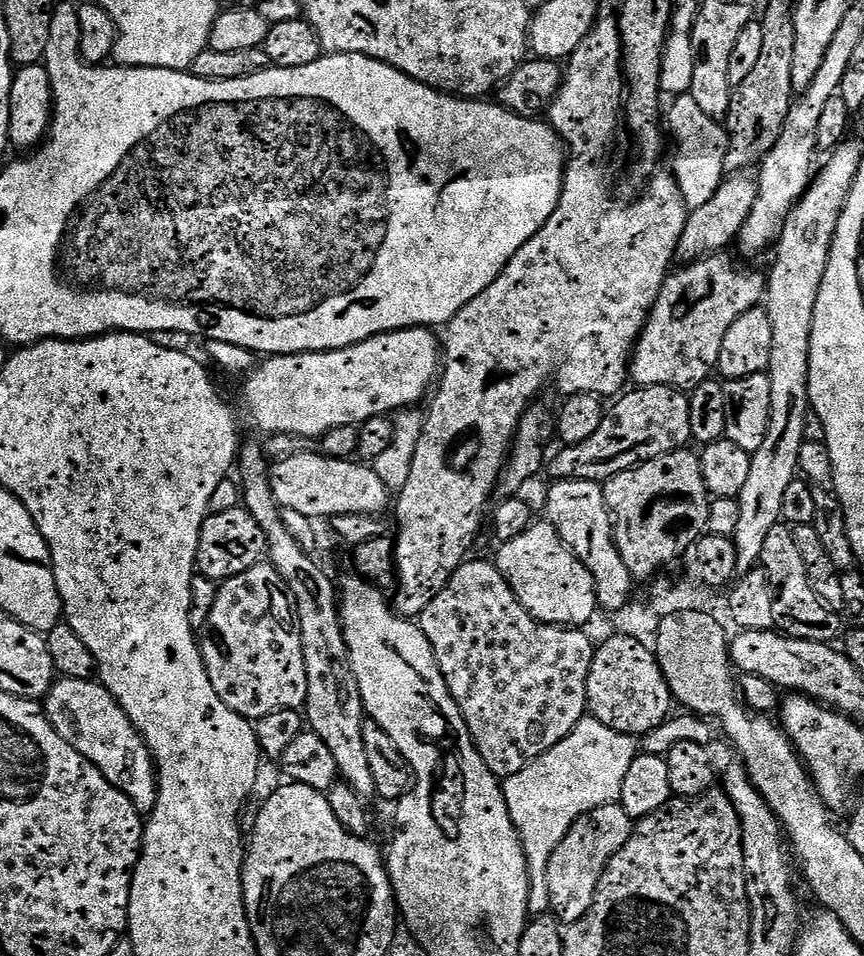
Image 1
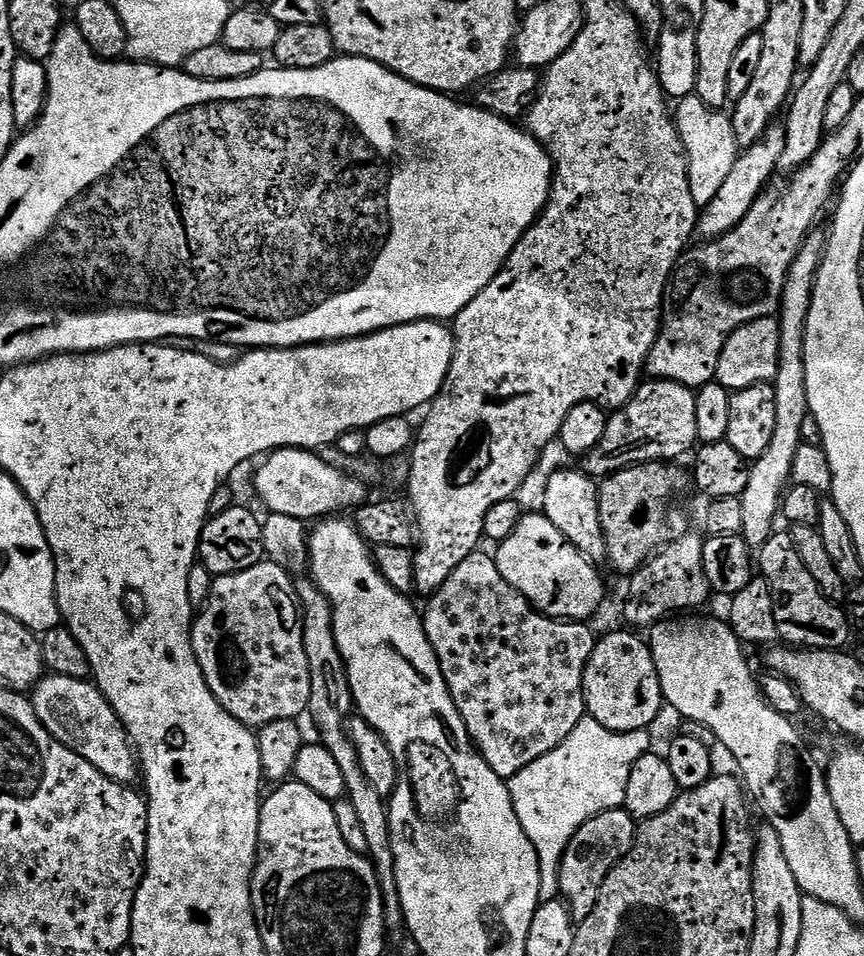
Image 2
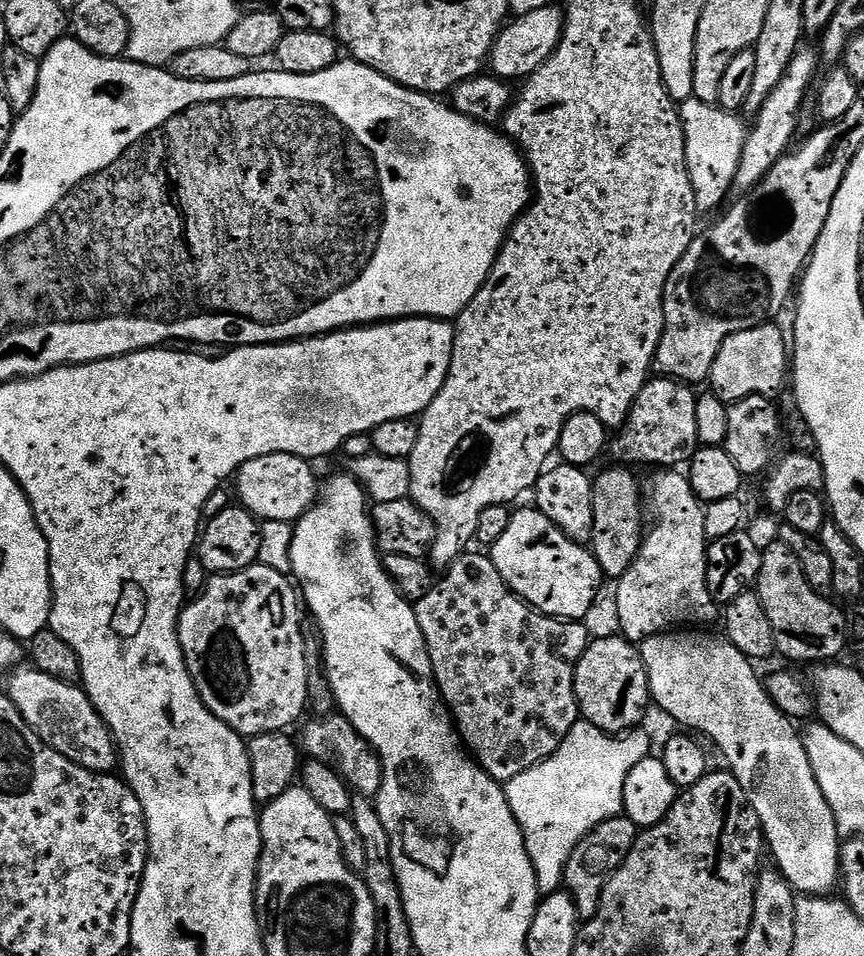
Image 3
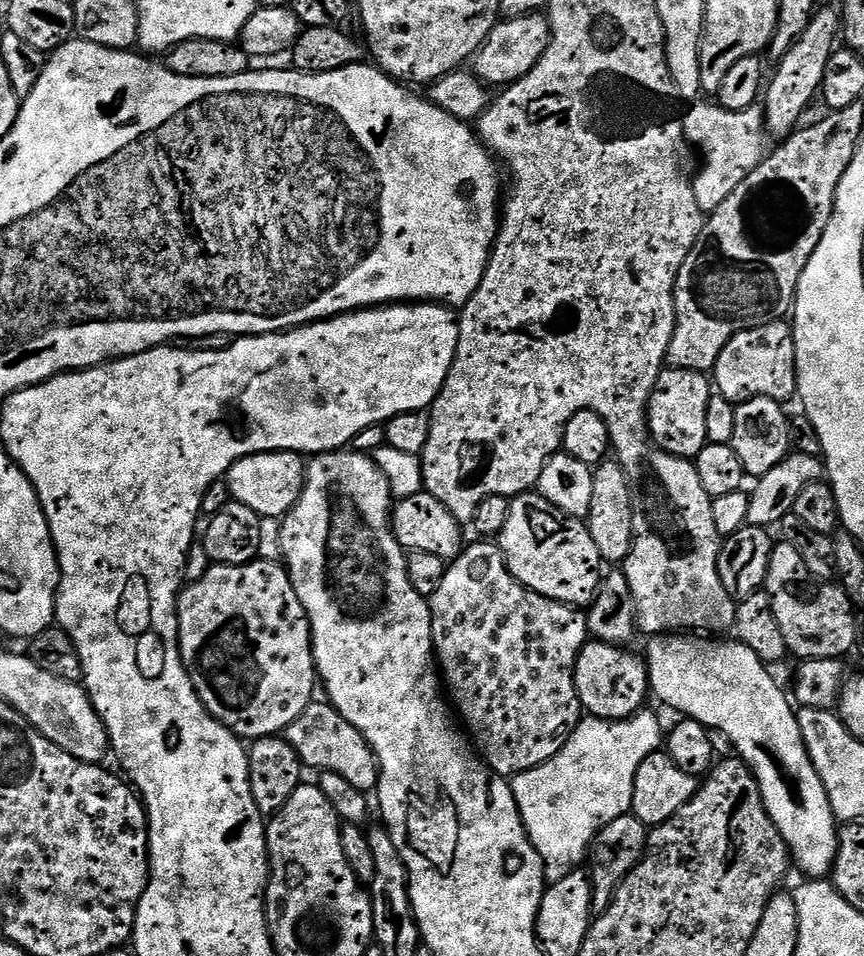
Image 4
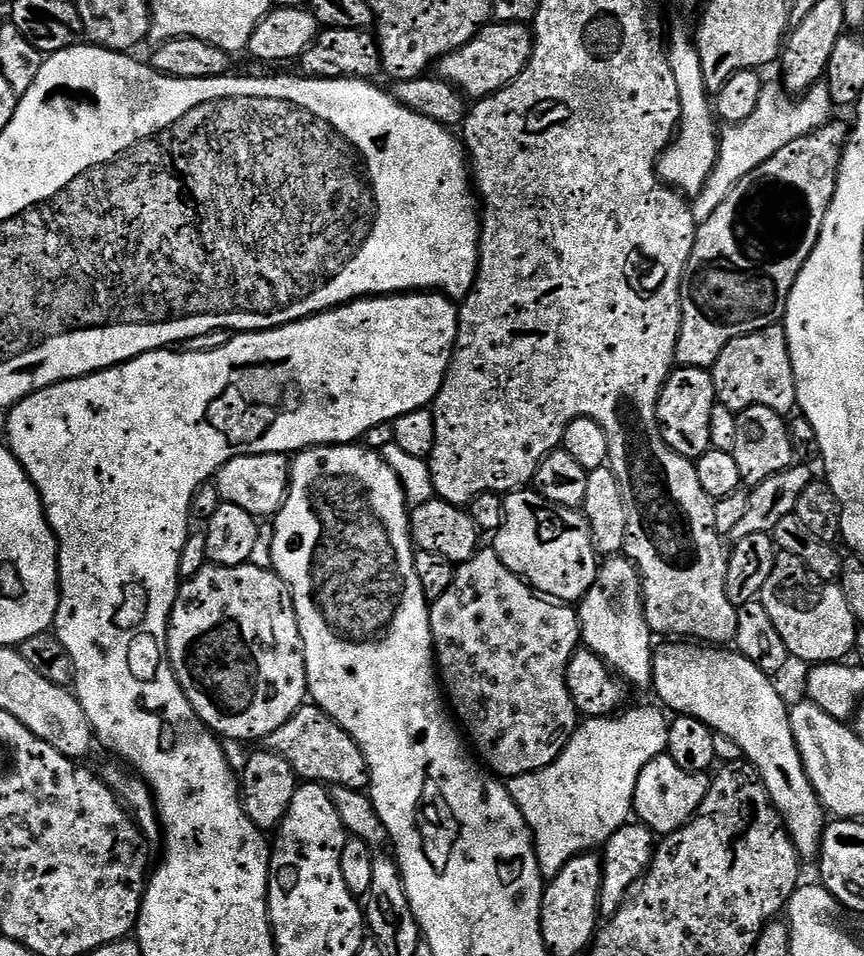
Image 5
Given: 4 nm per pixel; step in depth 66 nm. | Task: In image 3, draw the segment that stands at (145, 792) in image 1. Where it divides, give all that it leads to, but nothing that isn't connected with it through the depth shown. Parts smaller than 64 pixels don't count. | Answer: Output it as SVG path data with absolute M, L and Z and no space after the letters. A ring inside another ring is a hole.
M20 666L11 673L6 695L13 700L24 721L58 754L70 758L91 772L113 771L118 764L118 749L108 725L90 702L88 693L76 684L67 684L34 666Z

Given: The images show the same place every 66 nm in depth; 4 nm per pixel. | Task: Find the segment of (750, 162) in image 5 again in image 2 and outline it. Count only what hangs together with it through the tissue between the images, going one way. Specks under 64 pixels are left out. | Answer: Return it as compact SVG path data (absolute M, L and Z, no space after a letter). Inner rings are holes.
M694 94L683 97L677 104L680 105L677 108L675 105L674 119L688 159L690 194L694 194L696 205L703 206L714 199L714 194L718 194L718 189L722 187L722 182L726 182L727 176L730 175L730 166L734 166L738 155L732 117L706 106L706 102L702 102Z

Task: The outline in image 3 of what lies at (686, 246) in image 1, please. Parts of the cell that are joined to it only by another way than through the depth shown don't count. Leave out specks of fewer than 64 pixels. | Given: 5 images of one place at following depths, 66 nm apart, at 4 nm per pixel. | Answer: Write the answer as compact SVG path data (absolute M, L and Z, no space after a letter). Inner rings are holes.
M801 46L794 58L790 58L790 66L787 67L786 74L782 74L782 82L778 82L770 98L763 103L762 110L755 113L756 125L753 128L751 125L747 133L734 185L737 193L743 194L754 187L793 147L797 139L796 127L800 124L800 111L804 108L804 99L807 98L812 83L813 88L817 83L816 71L819 68L822 68L822 61L815 47Z

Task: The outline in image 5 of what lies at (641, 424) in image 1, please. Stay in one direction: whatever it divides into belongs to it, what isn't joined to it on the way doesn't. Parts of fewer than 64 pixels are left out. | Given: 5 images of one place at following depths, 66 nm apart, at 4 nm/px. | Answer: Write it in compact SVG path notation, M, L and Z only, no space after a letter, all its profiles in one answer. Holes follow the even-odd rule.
M673 367L658 398L658 426L665 442L687 460L695 462L712 447L710 414L716 405L712 373L707 368Z

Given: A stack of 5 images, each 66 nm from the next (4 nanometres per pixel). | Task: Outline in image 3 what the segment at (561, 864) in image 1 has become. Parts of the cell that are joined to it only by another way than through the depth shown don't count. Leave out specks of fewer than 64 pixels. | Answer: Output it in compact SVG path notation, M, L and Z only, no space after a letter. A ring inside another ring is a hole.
M621 814L602 822L590 835L582 838L582 842L578 842L564 871L563 887L574 898L581 921L586 922L598 910L604 893L604 883L620 867L620 863L634 846L637 835L638 829L634 821Z

